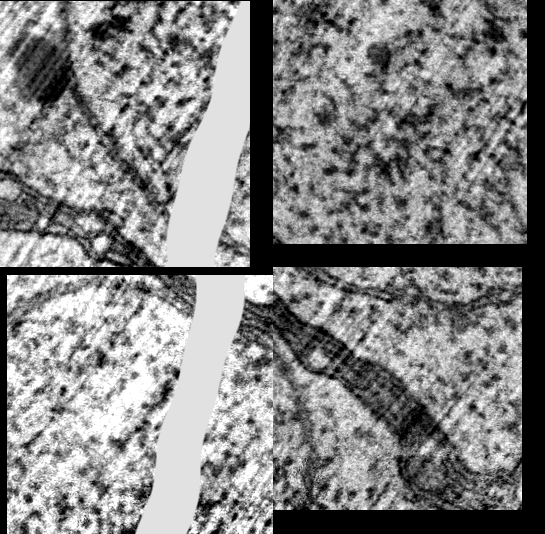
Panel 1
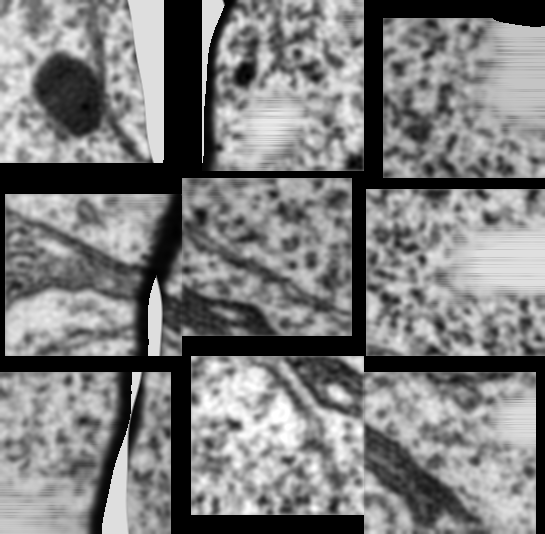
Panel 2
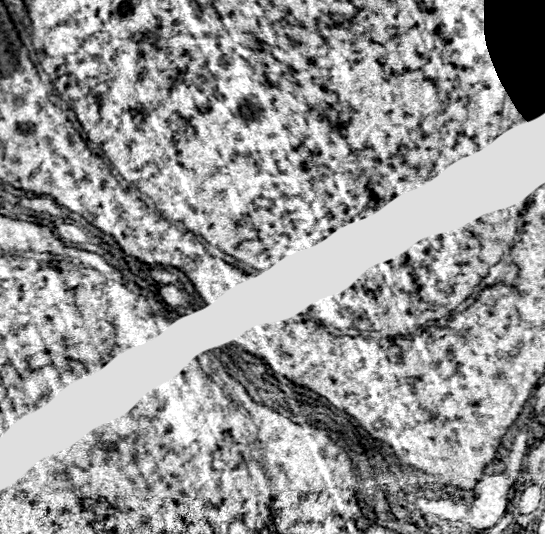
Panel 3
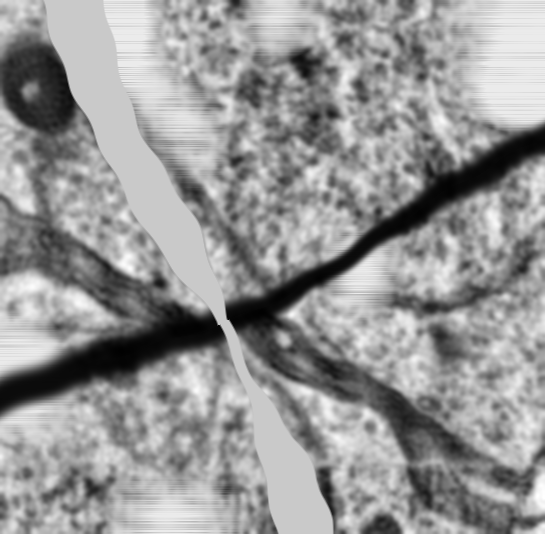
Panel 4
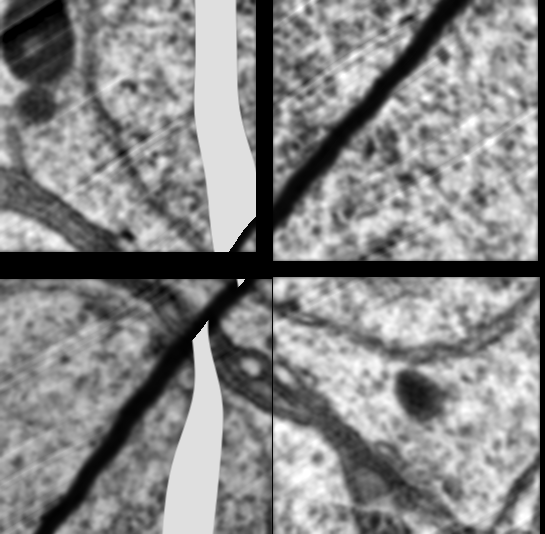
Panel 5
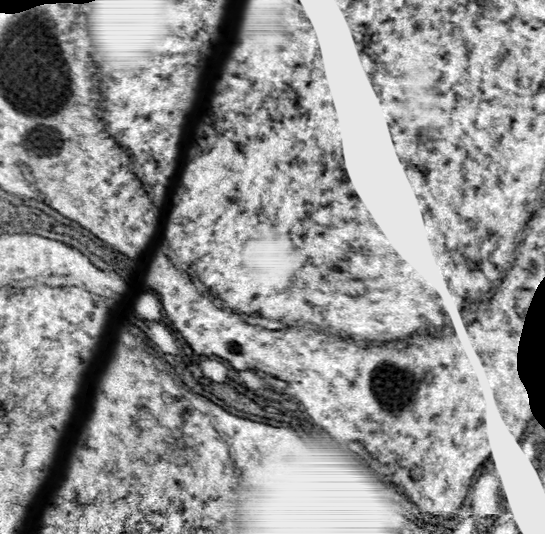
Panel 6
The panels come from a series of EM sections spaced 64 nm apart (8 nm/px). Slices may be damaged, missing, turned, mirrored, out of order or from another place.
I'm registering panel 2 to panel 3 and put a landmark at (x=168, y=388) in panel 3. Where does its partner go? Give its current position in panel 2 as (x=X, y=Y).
(x=227, y=391)

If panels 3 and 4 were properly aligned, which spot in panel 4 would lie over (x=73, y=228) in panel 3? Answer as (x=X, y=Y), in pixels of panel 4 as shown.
(x=130, y=300)

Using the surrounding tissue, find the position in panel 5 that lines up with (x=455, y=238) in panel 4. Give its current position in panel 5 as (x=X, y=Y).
(x=430, y=302)

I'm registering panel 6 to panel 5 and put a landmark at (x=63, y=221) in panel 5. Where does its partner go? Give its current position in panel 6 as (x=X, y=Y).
(x=85, y=245)

